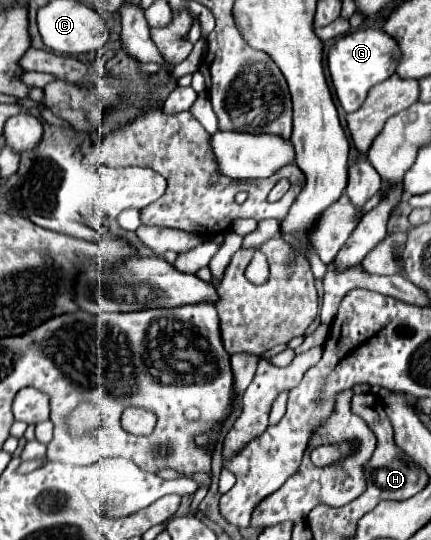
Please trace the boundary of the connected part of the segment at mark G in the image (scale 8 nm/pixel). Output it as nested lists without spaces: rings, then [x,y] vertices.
[[[361,28],[361,30],[347,32],[345,36],[337,38],[329,46],[327,68],[329,68],[329,76],[333,82],[337,100],[343,106],[343,110],[345,112],[359,110],[367,98],[367,92],[375,84],[379,84],[395,74],[399,56],[401,56],[401,52],[399,52],[397,42],[389,34],[385,34],[383,30],[377,30],[377,28]]]

